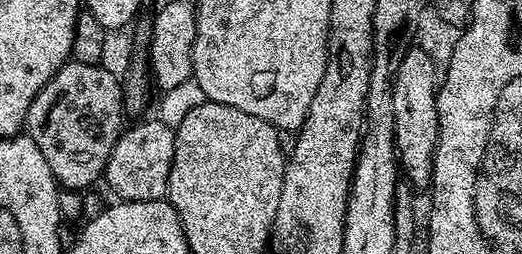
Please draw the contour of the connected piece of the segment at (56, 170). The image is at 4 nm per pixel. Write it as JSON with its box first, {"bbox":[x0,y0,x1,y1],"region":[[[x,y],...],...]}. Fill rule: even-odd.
{"bbox":[27,60,123,191],"region":[[[70,60],[64,66],[59,68],[59,72],[55,72],[55,76],[51,76],[51,80],[39,92],[39,96],[35,96],[35,100],[29,109],[29,117],[27,119],[27,133],[29,137],[35,140],[35,144],[39,148],[39,152],[43,152],[43,160],[47,160],[47,164],[51,168],[51,172],[57,177],[58,183],[66,190],[84,191],[84,186],[89,186],[93,181],[100,179],[105,172],[105,165],[111,156],[113,146],[117,142],[117,138],[121,135],[123,123],[121,123],[121,106],[123,107],[123,86],[117,78],[109,70],[104,70],[101,64],[85,64],[76,60]]]}

